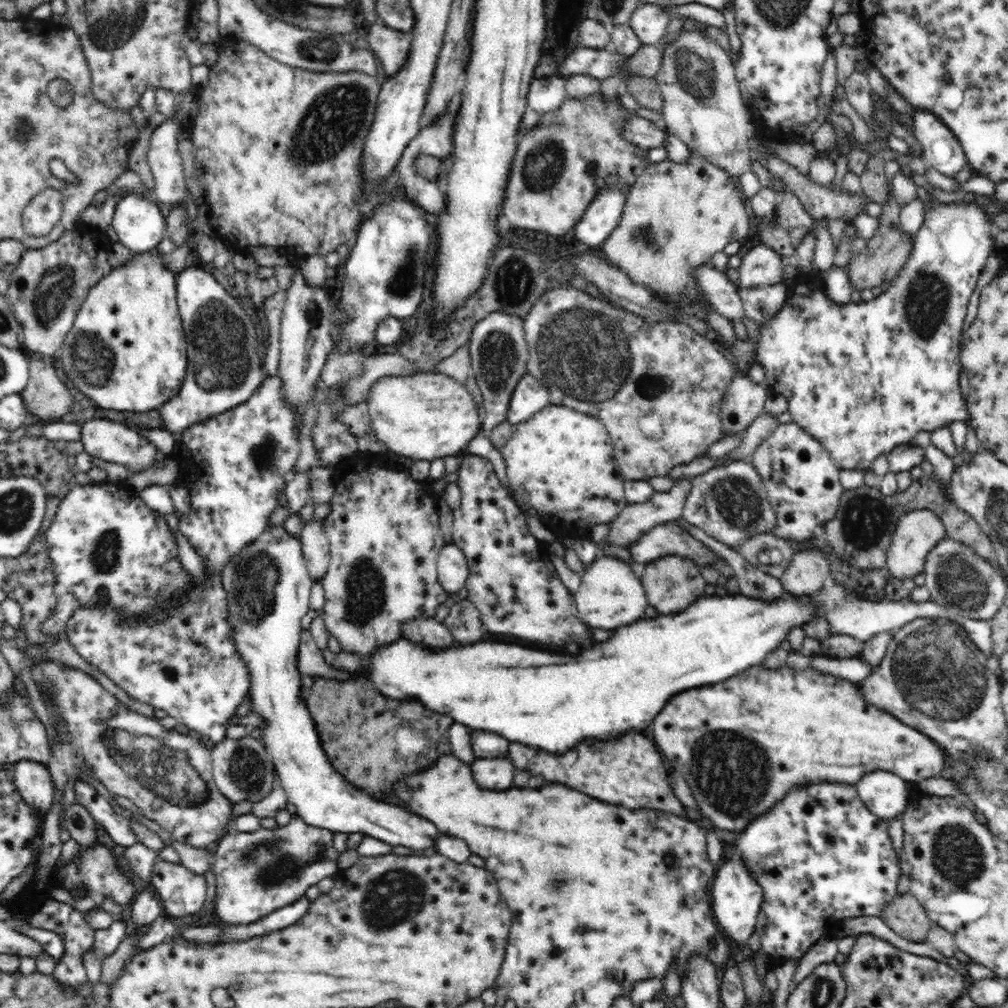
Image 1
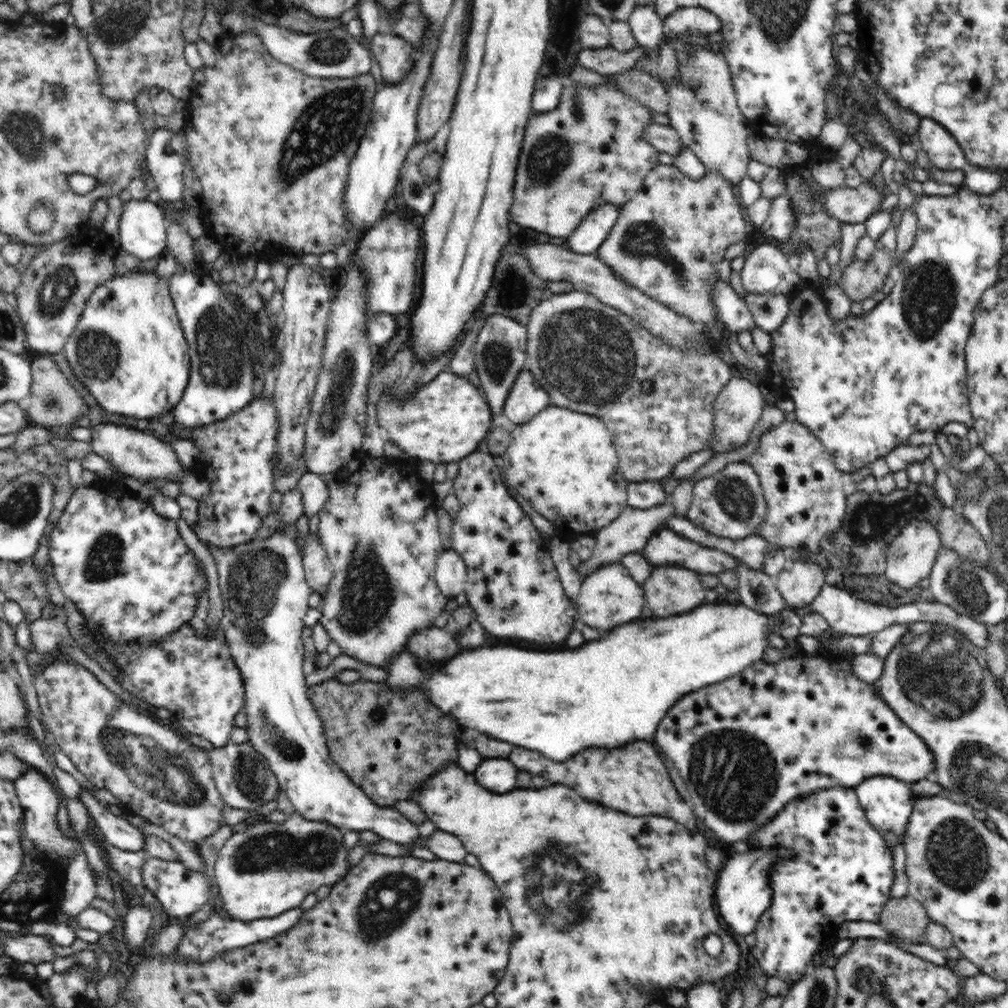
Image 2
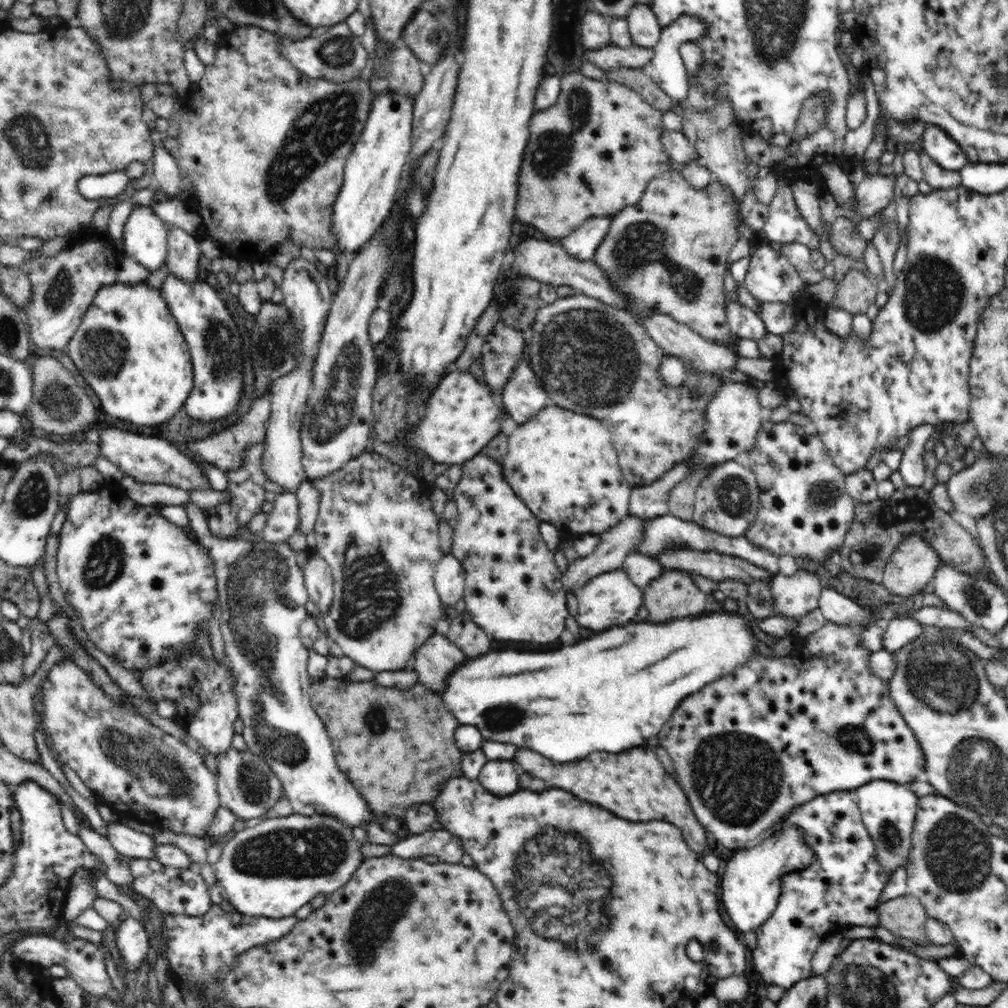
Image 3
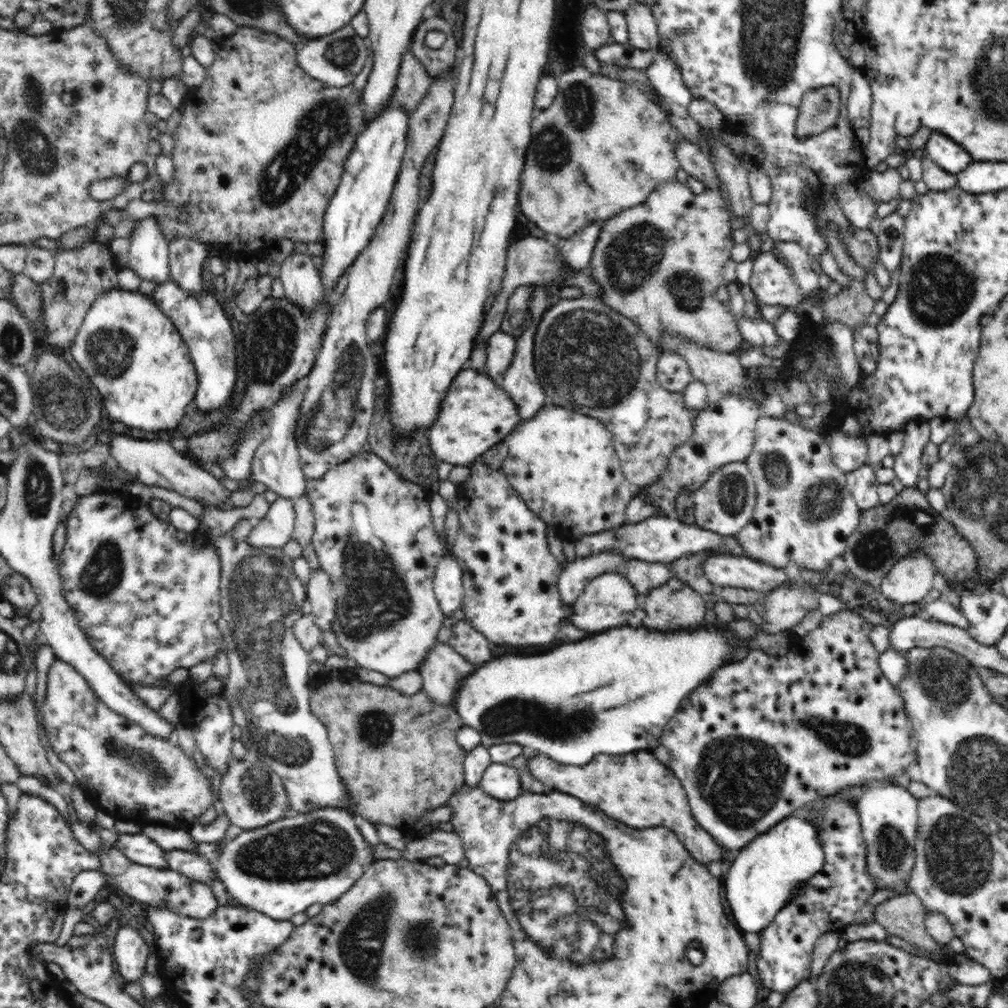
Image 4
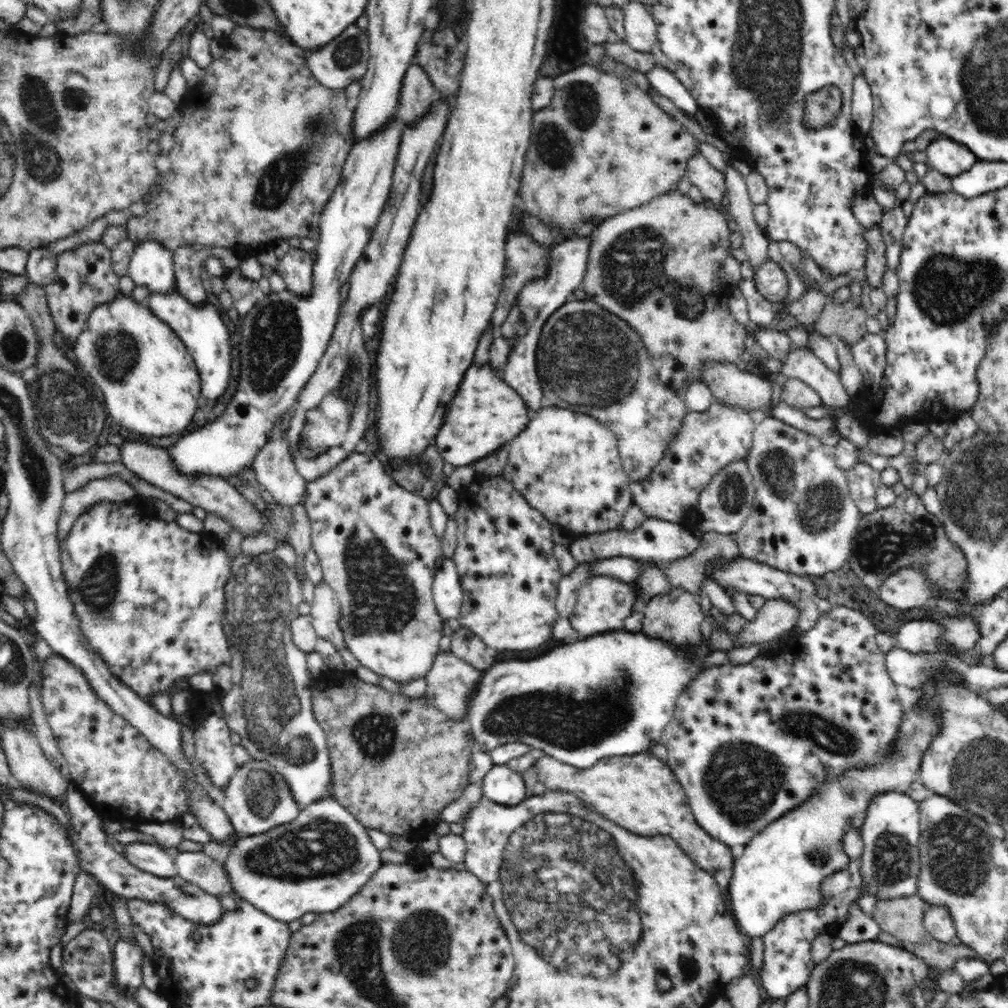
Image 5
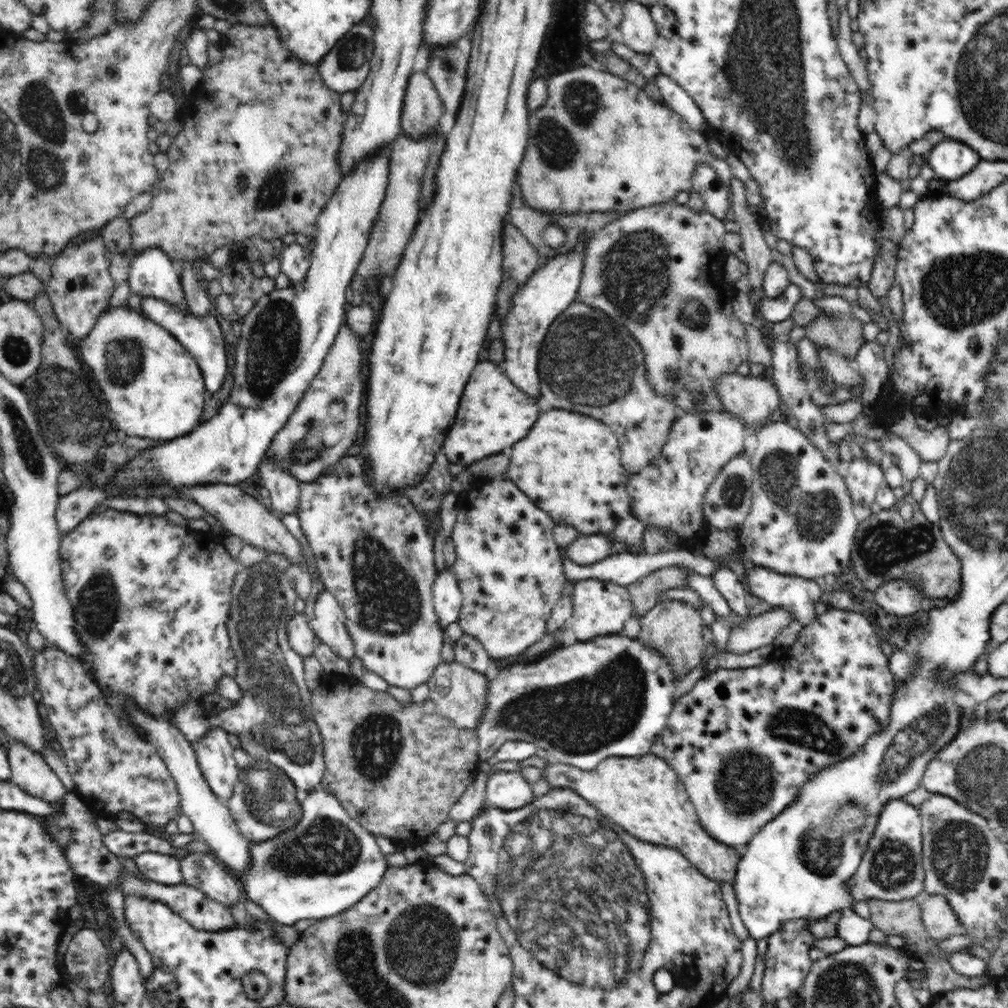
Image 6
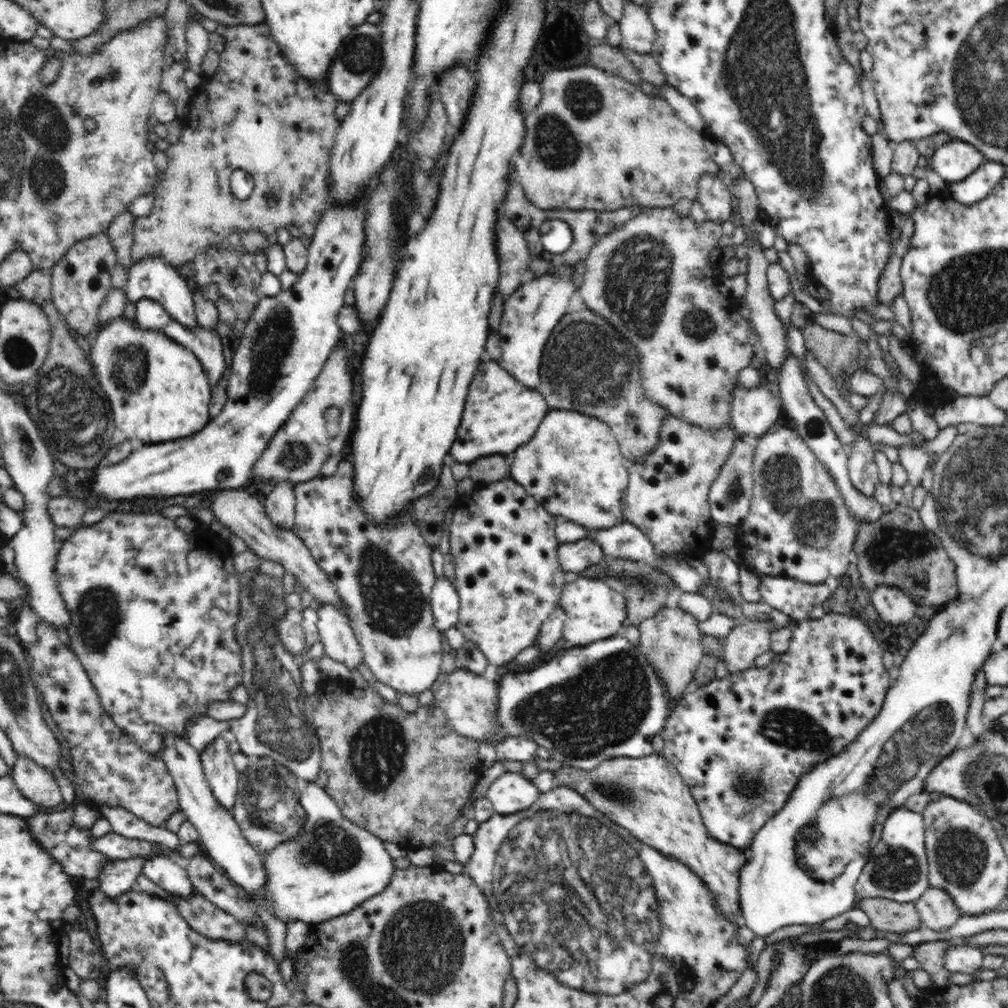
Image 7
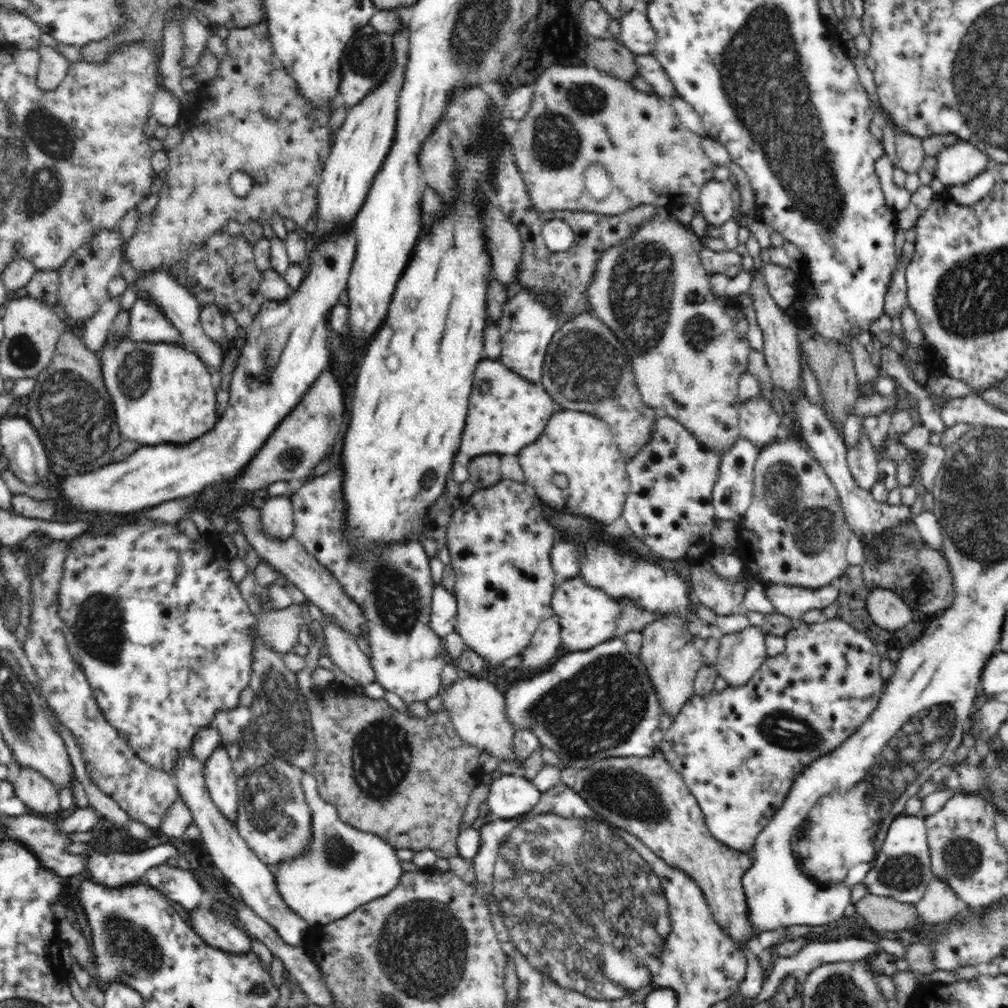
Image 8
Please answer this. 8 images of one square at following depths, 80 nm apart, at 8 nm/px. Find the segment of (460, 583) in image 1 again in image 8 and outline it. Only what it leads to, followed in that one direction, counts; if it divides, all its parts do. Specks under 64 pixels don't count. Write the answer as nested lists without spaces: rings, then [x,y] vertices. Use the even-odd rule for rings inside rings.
[[[435,586],[431,598],[430,628],[443,640],[455,630],[457,620],[457,600],[454,593]]]

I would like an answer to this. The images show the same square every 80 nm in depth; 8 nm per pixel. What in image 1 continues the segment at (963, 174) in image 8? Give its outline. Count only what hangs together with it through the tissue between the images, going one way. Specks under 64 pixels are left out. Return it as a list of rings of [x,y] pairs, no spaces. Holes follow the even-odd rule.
[[[914,110],[913,133],[922,148],[920,155],[926,167],[932,166],[954,178],[969,162],[954,133],[931,111]]]

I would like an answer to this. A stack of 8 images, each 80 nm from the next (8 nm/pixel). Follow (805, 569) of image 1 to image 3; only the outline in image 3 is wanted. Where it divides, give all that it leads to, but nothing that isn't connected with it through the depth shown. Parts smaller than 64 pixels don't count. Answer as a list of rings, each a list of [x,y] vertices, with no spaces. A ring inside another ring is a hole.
[[[797,570],[792,577],[778,573],[770,585],[775,616],[800,619],[807,612],[819,608],[823,588],[817,575],[810,571]]]

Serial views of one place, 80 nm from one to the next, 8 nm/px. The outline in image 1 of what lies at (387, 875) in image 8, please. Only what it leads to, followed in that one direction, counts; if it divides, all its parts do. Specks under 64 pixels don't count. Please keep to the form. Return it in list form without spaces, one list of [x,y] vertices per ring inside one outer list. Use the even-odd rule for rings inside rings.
[[[294,815],[286,826],[279,826],[278,828],[272,828],[271,830],[268,830],[268,828],[260,828],[260,830],[256,830],[256,832],[232,831],[222,838],[215,854],[216,862],[214,862],[213,870],[216,877],[216,899],[212,903],[212,909],[215,911],[219,922],[226,925],[247,925],[248,923],[256,922],[257,919],[274,912],[274,910],[280,910],[280,908],[284,908],[284,906],[288,906],[301,900],[311,886],[317,886],[318,883],[321,880],[324,880],[327,876],[332,876],[334,874],[338,876],[340,874],[338,860],[341,854],[334,848],[334,835],[335,834],[330,830],[315,828],[314,826],[308,825],[300,818],[300,816]]]

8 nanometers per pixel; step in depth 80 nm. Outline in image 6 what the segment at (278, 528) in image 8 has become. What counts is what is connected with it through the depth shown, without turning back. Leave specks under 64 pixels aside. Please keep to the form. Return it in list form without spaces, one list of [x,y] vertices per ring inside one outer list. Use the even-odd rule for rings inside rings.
[[[267,454],[258,464],[261,486],[269,492],[268,503],[278,514],[291,514],[297,511],[299,503],[300,482],[290,473],[282,470],[271,456]]]

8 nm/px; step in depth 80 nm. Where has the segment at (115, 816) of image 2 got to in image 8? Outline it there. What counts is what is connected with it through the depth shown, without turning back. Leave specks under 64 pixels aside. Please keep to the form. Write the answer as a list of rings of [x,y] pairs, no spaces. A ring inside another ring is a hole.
[[[167,862],[145,872],[141,880],[174,903],[180,904],[184,910],[194,910],[207,903],[206,893],[194,874],[178,866],[170,867]]]

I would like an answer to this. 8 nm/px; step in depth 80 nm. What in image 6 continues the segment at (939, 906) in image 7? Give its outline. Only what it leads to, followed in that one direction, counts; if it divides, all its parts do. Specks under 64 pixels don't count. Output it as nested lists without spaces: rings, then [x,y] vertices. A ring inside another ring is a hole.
[[[923,894],[920,900],[921,919],[927,933],[937,941],[954,935],[964,935],[954,909],[940,894]]]

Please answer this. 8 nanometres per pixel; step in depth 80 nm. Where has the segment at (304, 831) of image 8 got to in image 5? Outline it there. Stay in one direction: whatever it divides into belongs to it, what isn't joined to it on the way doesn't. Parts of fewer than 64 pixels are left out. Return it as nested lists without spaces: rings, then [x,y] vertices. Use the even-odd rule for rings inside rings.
[[[253,757],[246,764],[236,768],[232,780],[223,792],[222,808],[240,836],[260,835],[281,824],[293,822],[302,809],[294,801],[284,777],[277,769],[268,767]]]

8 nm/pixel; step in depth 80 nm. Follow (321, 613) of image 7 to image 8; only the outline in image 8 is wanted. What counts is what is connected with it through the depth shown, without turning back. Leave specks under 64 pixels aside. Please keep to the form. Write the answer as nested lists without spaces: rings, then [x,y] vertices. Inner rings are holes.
[[[330,616],[326,618],[327,626],[323,631],[324,646],[329,652],[330,660],[360,686],[372,684],[375,674],[368,656],[360,651],[352,634],[338,627]]]

